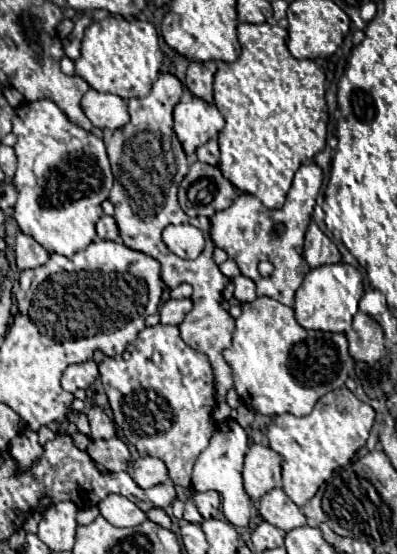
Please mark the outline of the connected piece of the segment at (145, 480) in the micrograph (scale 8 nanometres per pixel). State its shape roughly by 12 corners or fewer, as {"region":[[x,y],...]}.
{"region":[[140,457],[132,479],[142,489],[168,481],[168,469],[156,457]]}

